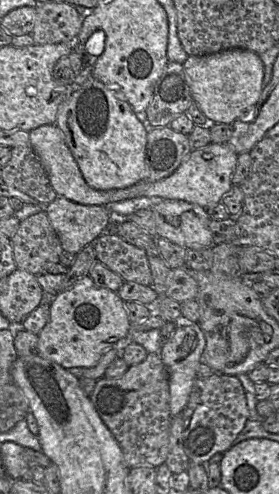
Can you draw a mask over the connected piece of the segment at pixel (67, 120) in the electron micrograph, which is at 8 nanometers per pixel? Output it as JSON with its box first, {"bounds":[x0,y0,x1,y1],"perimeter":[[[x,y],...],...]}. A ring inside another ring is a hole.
{"bounds":[56,78,148,190],"perimeter":[[[89,78],[59,106],[56,125],[62,130],[65,142],[85,182],[91,188],[96,190],[123,189],[145,179],[148,127],[138,118],[119,90],[114,90],[98,79]]]}

